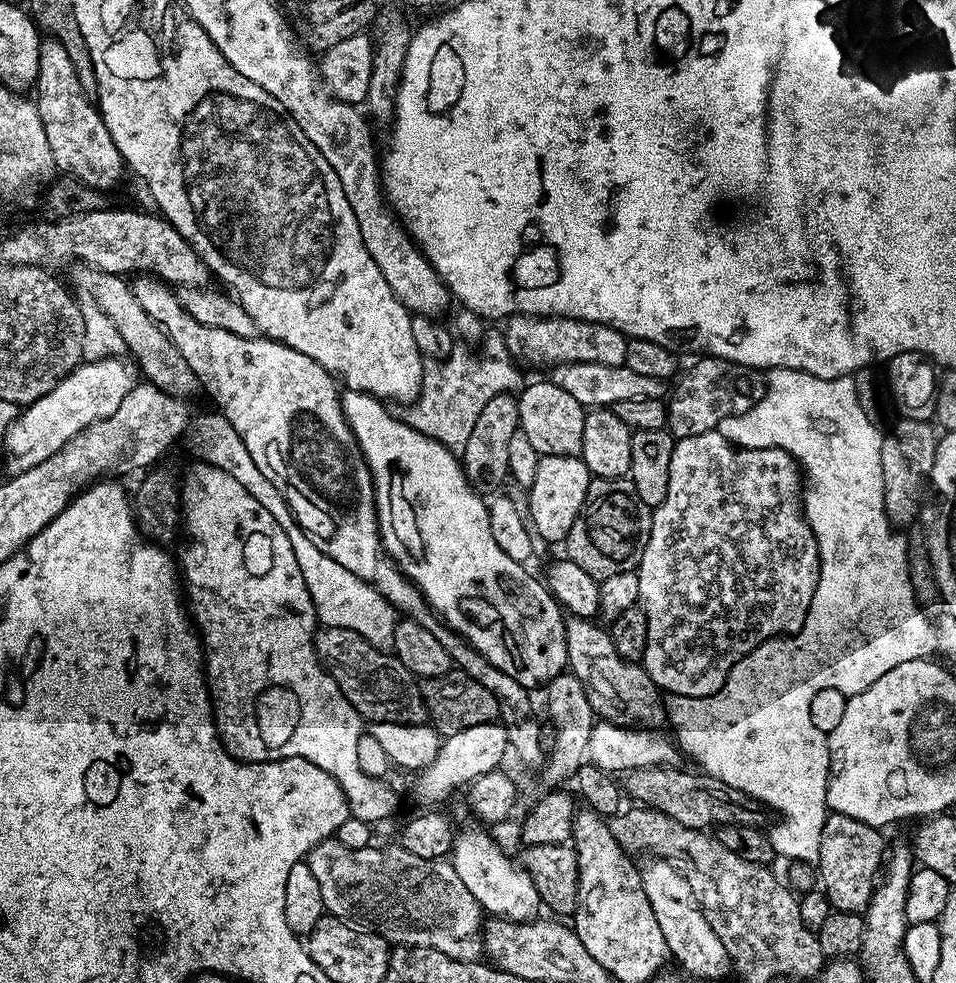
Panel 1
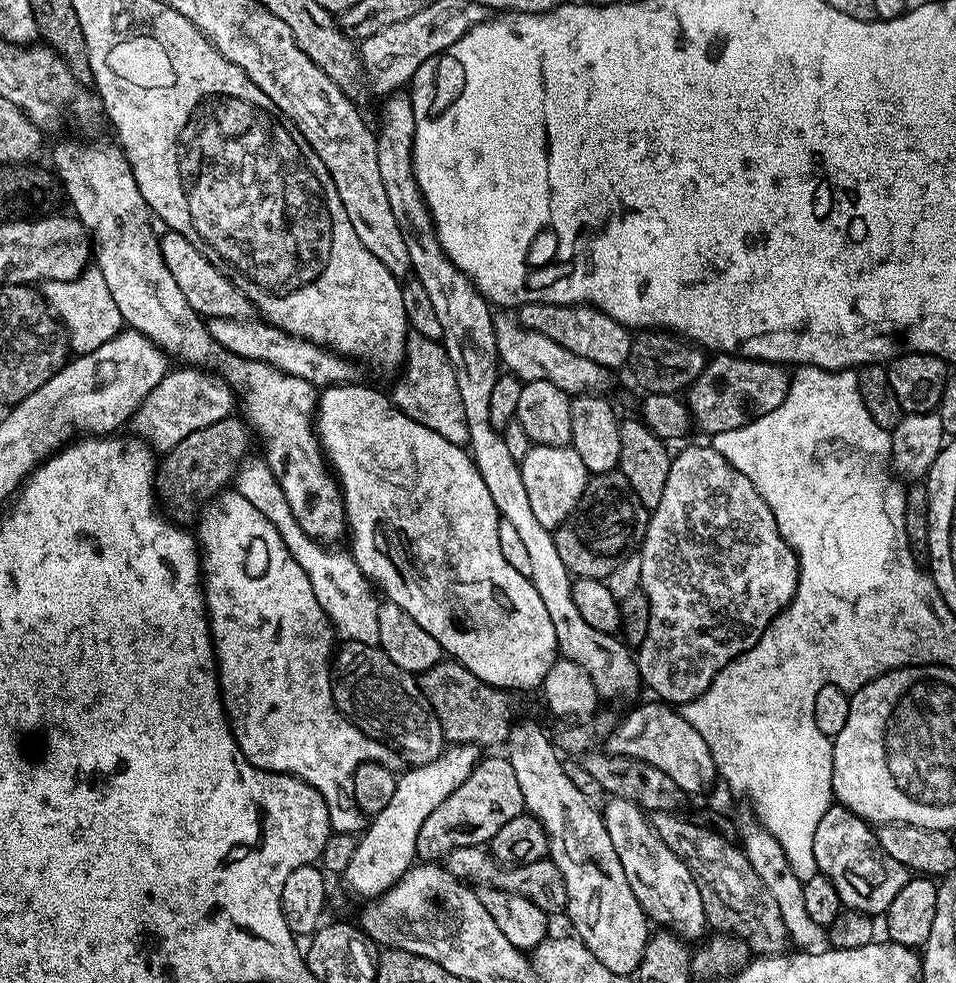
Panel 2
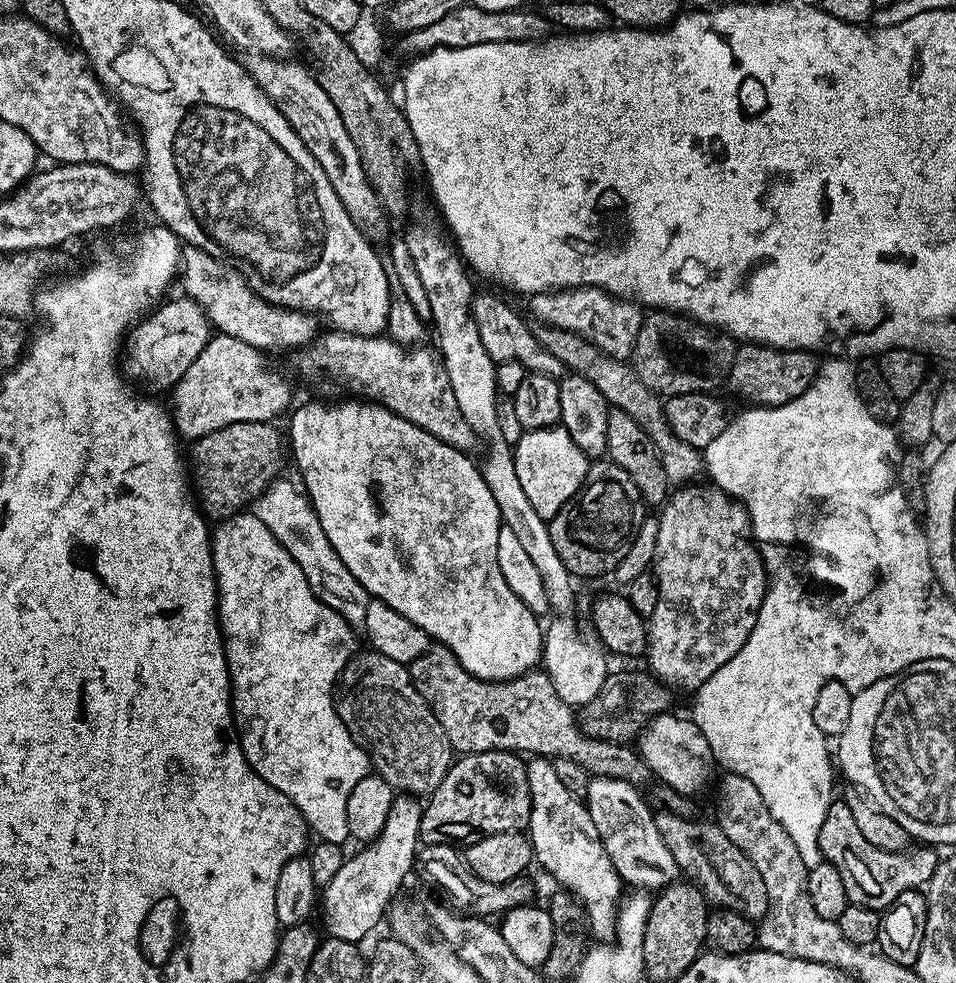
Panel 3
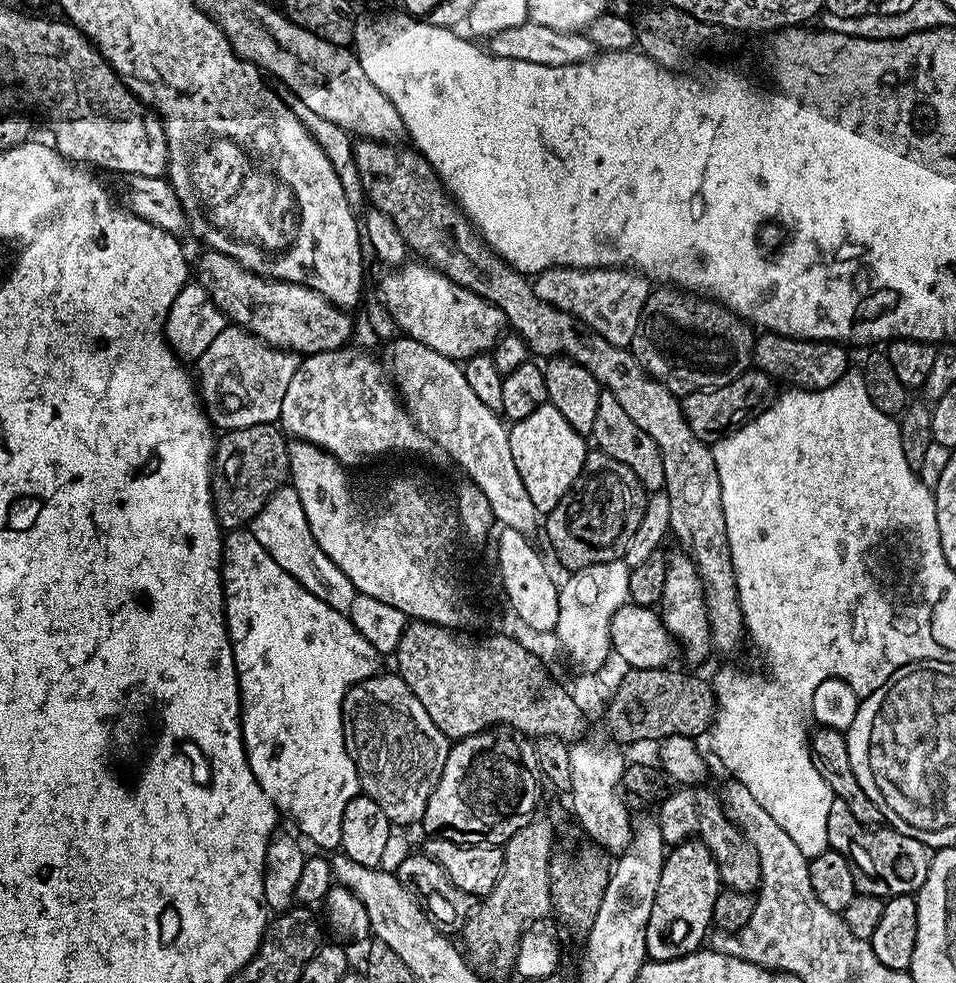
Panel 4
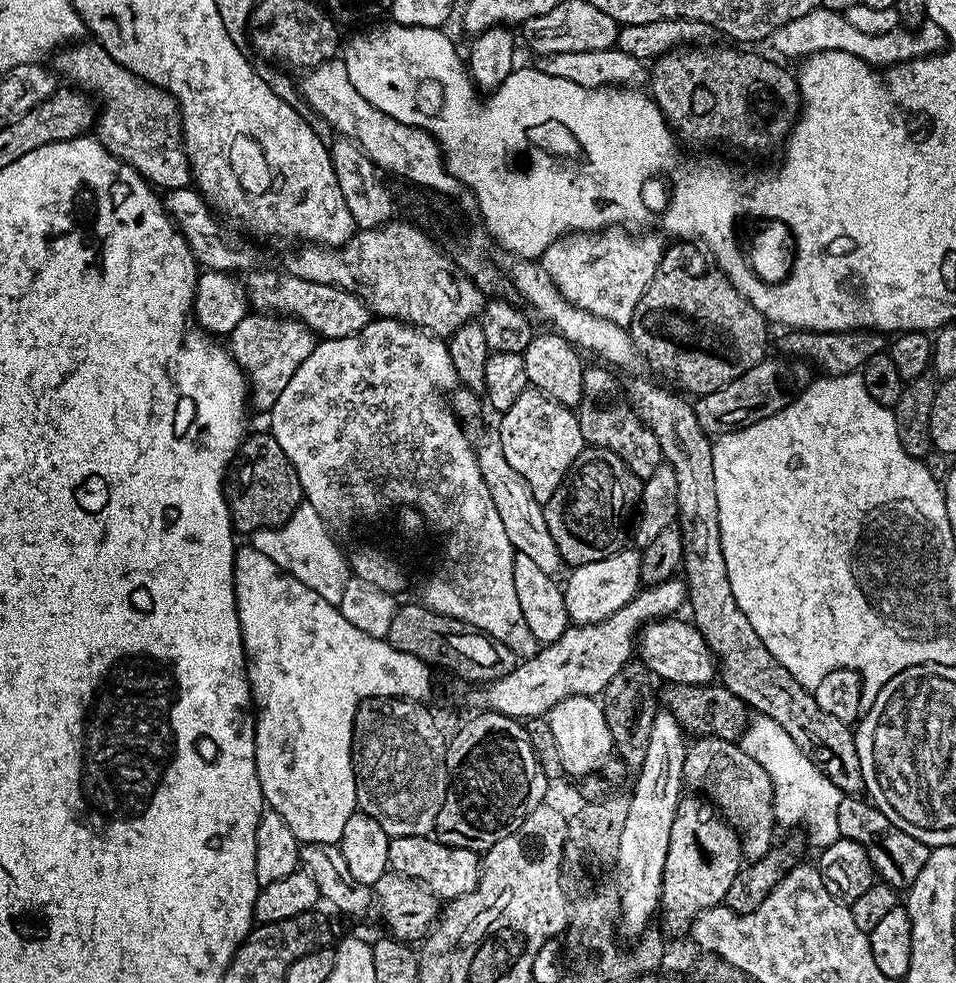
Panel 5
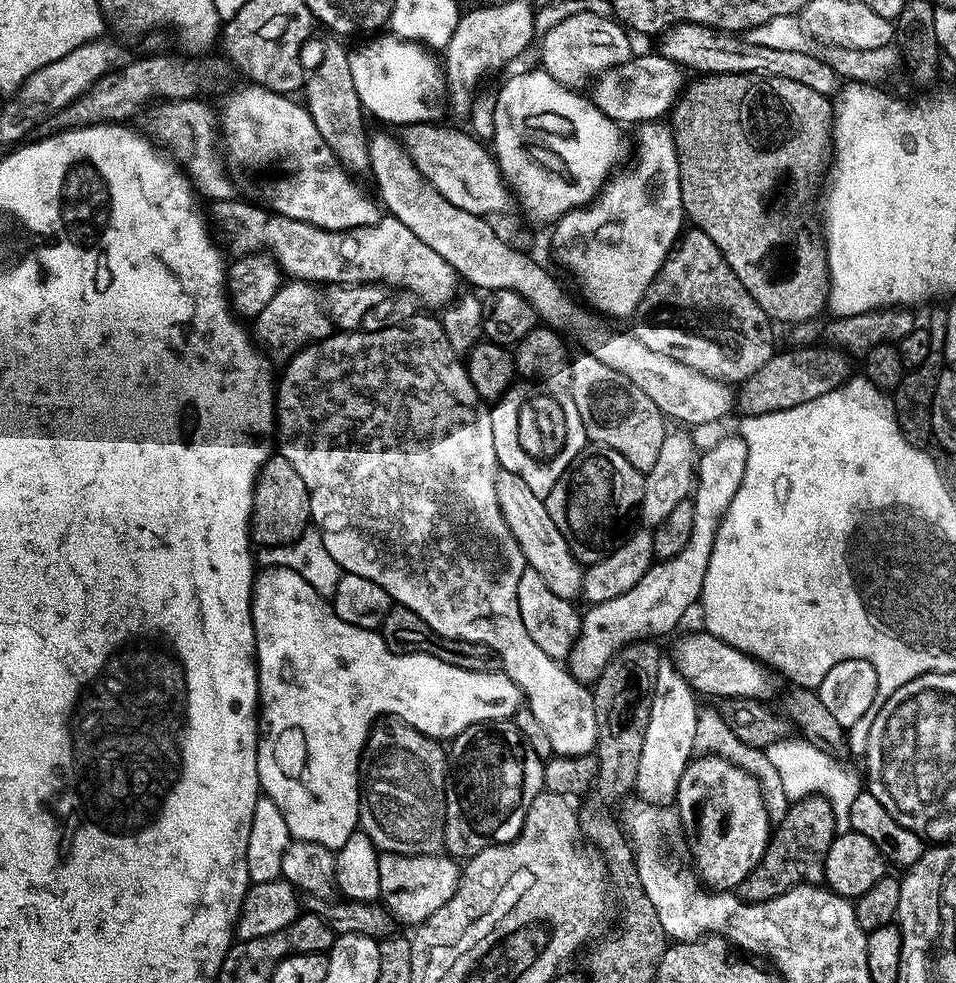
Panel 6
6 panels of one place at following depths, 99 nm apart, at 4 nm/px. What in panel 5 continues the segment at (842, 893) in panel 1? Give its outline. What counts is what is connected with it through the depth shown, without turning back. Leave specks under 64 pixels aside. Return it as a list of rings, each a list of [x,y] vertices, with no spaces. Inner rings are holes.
[[[844,796],[838,806],[837,822],[840,836],[845,840],[858,842],[867,850],[872,871],[883,883],[897,890],[907,889],[916,881],[918,874],[922,874],[922,866],[926,866],[930,851],[928,845],[898,830],[898,826],[894,826],[890,818],[886,818],[886,814],[877,810],[875,804],[867,799],[860,799],[864,798]]]

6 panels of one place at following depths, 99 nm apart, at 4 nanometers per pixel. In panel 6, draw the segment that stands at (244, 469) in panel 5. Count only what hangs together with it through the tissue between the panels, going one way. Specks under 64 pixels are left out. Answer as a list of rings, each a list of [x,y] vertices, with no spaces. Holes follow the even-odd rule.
[[[282,455],[269,456],[256,476],[254,486],[250,533],[253,545],[260,548],[281,548],[292,544],[303,532],[309,531],[311,518],[310,494],[298,470],[294,470],[294,466],[290,466],[290,462]]]

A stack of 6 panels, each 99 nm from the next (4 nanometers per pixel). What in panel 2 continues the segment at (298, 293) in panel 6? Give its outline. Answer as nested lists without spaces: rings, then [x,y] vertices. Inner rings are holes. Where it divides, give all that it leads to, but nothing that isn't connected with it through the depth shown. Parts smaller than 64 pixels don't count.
[[[180,366],[177,372],[176,369],[169,370],[162,378],[162,382],[158,382],[158,386],[154,386],[154,390],[150,390],[150,394],[146,394],[142,406],[138,406],[138,410],[132,415],[130,424],[131,427],[136,427],[133,428],[135,435],[151,445],[157,453],[163,454],[169,452],[174,446],[178,446],[178,442],[182,442],[182,438],[194,434],[194,430],[202,430],[202,426],[214,426],[214,422],[233,415],[234,389],[232,385],[219,375],[211,376],[208,372],[211,371],[200,366]]]

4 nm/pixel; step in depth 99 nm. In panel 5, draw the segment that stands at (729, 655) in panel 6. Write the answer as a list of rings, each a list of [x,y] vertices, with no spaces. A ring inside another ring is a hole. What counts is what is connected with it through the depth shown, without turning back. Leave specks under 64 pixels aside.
[[[665,618],[645,624],[638,637],[639,659],[657,681],[668,684],[711,684],[717,679],[718,665],[706,638],[687,619]]]

